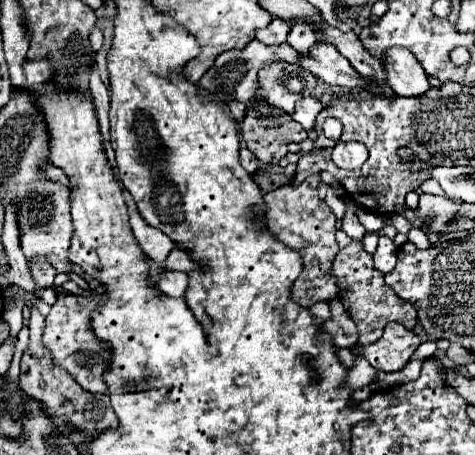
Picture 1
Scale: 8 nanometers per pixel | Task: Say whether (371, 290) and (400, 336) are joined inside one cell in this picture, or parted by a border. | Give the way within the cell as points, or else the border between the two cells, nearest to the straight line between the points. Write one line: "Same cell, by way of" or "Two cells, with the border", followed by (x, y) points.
Two cells, with the border (358, 346), (366, 346), (377, 342), (382, 336), (383, 326), (389, 322), (399, 322), (405, 328), (412, 330)

